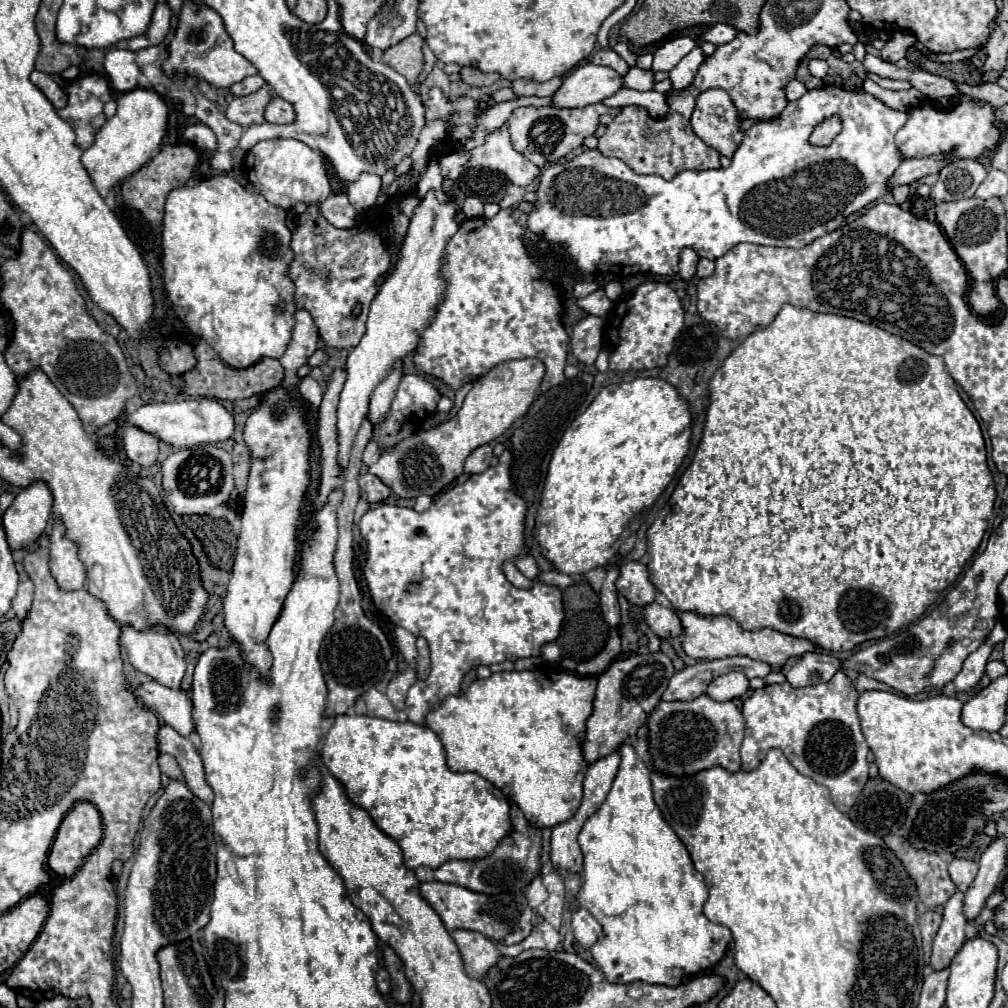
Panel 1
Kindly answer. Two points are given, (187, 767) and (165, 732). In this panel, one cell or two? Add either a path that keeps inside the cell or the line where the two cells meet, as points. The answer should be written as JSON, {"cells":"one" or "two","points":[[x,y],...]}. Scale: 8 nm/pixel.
{"cells":"one","points":[[175,751]]}

